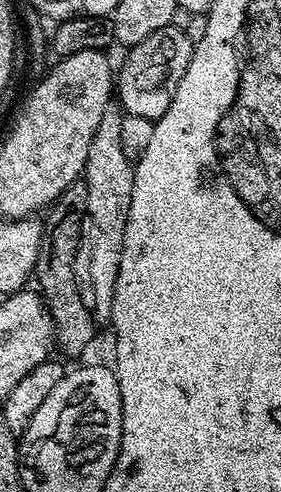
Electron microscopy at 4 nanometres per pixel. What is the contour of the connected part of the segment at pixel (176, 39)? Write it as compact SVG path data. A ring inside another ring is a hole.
M169 25L165 29L155 31L155 35L147 35L143 43L132 46L122 59L115 73L115 97L120 108L131 115L143 115L143 119L157 122L171 107L171 99L175 99L175 91L183 79L193 54L194 42L189 40L188 32L177 30Z

